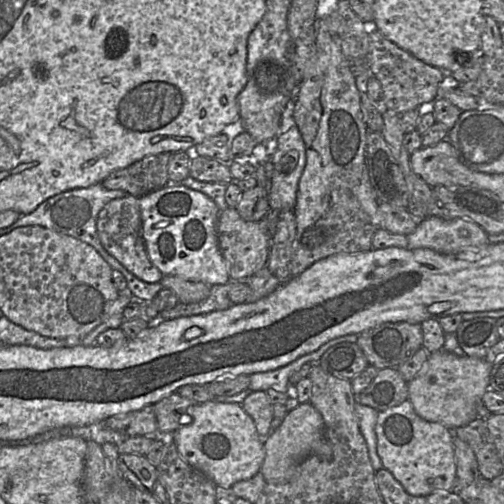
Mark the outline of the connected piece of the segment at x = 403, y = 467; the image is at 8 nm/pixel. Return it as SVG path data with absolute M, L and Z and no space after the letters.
M409 400L379 412L375 425L377 453L387 469L411 496L421 497L438 490L453 492L456 463L453 432L439 423L420 418Z

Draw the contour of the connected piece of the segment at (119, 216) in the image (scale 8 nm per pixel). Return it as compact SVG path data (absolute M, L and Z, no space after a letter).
M126 195L108 202L98 214L97 232L103 247L137 278L148 283L161 281L164 275L151 262L146 251L138 197Z

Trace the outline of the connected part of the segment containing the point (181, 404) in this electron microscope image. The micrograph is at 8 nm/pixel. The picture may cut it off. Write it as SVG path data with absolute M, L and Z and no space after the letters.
M172 393L153 405L157 419L160 438L168 438L182 425L192 422L187 410L198 404L191 399L184 398L178 393Z

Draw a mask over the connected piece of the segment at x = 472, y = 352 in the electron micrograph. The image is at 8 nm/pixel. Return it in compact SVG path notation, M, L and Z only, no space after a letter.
M491 317L463 321L455 334L465 355L483 359L490 348L500 340L496 319Z

